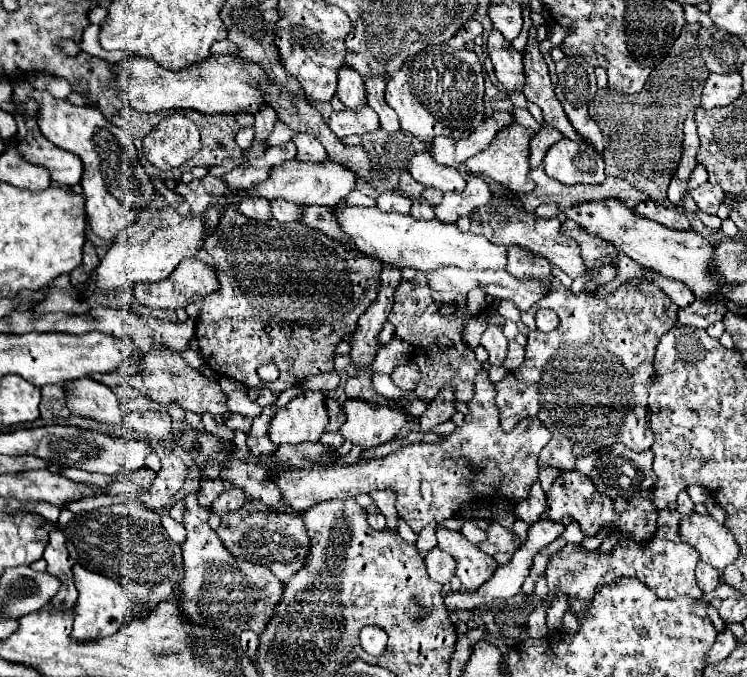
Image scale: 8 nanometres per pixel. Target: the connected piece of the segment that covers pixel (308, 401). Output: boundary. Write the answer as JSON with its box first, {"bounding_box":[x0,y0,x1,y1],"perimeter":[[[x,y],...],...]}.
{"bounding_box":[268,391,328,445],"perimeter":[[[306,391],[294,397],[286,407],[270,419],[268,437],[274,445],[298,445],[306,441],[320,441],[328,413],[324,409],[324,391]]]}

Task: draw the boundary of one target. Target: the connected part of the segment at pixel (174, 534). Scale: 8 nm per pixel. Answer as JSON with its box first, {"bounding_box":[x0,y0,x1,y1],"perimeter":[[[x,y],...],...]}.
{"bounding_box":[160,513,184,543],"perimeter":[[[162,513],[160,519],[162,519],[162,527],[170,535],[170,539],[176,541],[176,543],[182,543],[184,541],[184,525],[178,523],[178,521],[174,521],[168,513]]]}

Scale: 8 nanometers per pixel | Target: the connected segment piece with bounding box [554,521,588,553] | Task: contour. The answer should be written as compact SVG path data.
M576 521L570 523L570 525L566 527L566 531L554 541L554 553L558 553L558 551L560 551L564 545L568 545L568 543L582 543L586 537L588 537L586 533L580 533L580 525L576 525Z

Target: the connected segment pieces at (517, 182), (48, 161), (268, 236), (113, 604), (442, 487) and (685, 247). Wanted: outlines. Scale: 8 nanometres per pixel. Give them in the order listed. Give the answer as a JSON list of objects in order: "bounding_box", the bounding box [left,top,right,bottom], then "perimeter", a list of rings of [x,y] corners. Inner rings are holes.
[{"bounding_box":[464,123,534,193],"perimeter":[[[512,123],[508,127],[504,127],[494,139],[492,143],[478,155],[470,157],[464,165],[470,173],[482,173],[486,177],[490,177],[492,181],[504,185],[504,189],[508,191],[516,191],[516,193],[526,193],[534,189],[534,183],[528,177],[528,143],[534,137],[534,131],[528,127],[522,127],[520,123]]]},{"bounding_box":[16,117,82,187],"perimeter":[[[24,117],[28,125],[28,143],[16,143],[16,149],[36,165],[42,165],[50,171],[50,177],[60,183],[62,187],[72,187],[80,185],[82,177],[82,161],[74,153],[68,153],[64,149],[58,149],[52,145],[46,137],[40,135],[36,117]]]},{"bounding_box":[196,205,383,393],"perimeter":[[[236,205],[224,209],[220,229],[208,237],[204,249],[216,263],[220,289],[204,299],[204,307],[198,315],[196,339],[200,355],[212,371],[236,379],[246,387],[262,387],[256,369],[264,363],[276,363],[280,377],[274,383],[264,383],[264,387],[270,387],[274,393],[296,387],[310,375],[334,371],[332,351],[342,341],[344,333],[356,329],[360,313],[376,299],[383,269],[379,259],[362,257],[348,249],[348,245],[302,225],[300,221],[252,221],[244,217]],[[266,325],[272,327],[270,333],[264,333]]]},{"bounding_box":[72,565,128,641],"perimeter":[[[74,565],[74,583],[78,589],[78,601],[76,601],[76,617],[74,617],[74,629],[72,637],[78,641],[90,641],[90,639],[100,639],[106,635],[114,635],[124,621],[128,619],[128,591],[122,589],[118,581],[112,577],[104,577],[100,573],[92,573],[88,569],[82,569],[82,565]]]},{"bounding_box":[270,371,552,533],"perimeter":[[[480,371],[476,375],[474,391],[476,393],[470,403],[470,413],[466,415],[464,425],[458,431],[454,431],[452,435],[448,435],[442,443],[412,443],[382,459],[370,459],[370,461],[362,459],[354,465],[336,465],[336,467],[326,467],[326,469],[304,469],[304,471],[296,473],[296,477],[292,477],[292,481],[288,481],[288,477],[274,477],[270,481],[280,489],[284,503],[290,509],[294,509],[296,513],[302,513],[322,501],[358,497],[358,495],[370,493],[372,489],[390,487],[396,491],[396,497],[398,497],[398,501],[396,501],[398,515],[412,527],[414,533],[420,533],[420,529],[424,529],[430,523],[442,523],[442,521],[450,519],[452,515],[456,515],[462,509],[464,503],[478,499],[478,495],[502,495],[510,501],[526,499],[532,483],[538,481],[538,465],[536,465],[538,453],[552,439],[552,433],[538,419],[524,419],[524,421],[520,421],[520,425],[514,431],[504,433],[500,429],[498,409],[494,403],[494,385],[490,383],[486,371]]]},{"bounding_box":[564,199,718,297],"perimeter":[[[616,199],[584,201],[574,205],[572,209],[566,209],[564,215],[584,227],[590,235],[612,243],[618,251],[626,253],[638,265],[656,269],[668,279],[686,283],[696,297],[712,297],[712,293],[716,293],[718,289],[718,285],[708,279],[712,245],[696,231],[676,231],[656,221],[648,221],[648,217],[636,217],[636,213],[632,213],[632,209],[624,205],[624,201]]]}]

